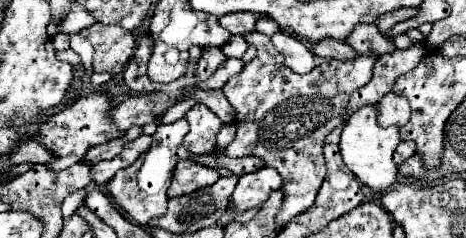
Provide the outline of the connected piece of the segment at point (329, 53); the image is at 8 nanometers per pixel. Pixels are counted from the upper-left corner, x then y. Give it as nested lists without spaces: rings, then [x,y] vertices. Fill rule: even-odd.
[[[321,41],[321,45],[307,45],[315,55],[323,57],[323,59],[341,59],[341,61],[351,61],[355,57],[359,57],[359,53],[347,45],[347,43],[339,43],[339,41]]]

